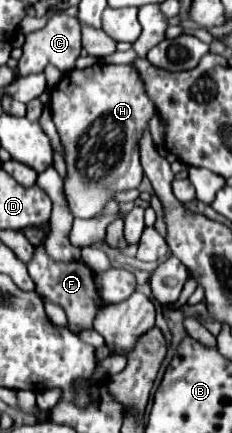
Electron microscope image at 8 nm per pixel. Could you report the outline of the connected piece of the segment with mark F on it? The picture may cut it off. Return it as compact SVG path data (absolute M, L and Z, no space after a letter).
M37 246L35 256L33 256L33 260L27 264L27 268L29 268L29 274L31 274L33 282L35 282L35 286L37 286L35 290L41 292L43 298L49 298L49 300L61 304L61 306L65 308L65 312L67 312L69 322L79 324L79 326L83 326L83 328L91 328L93 318L95 318L95 312L97 312L105 302L99 298L99 294L97 294L97 290L95 290L93 272L91 272L83 262L67 262L67 264L53 262L53 260L45 254L43 246Z

